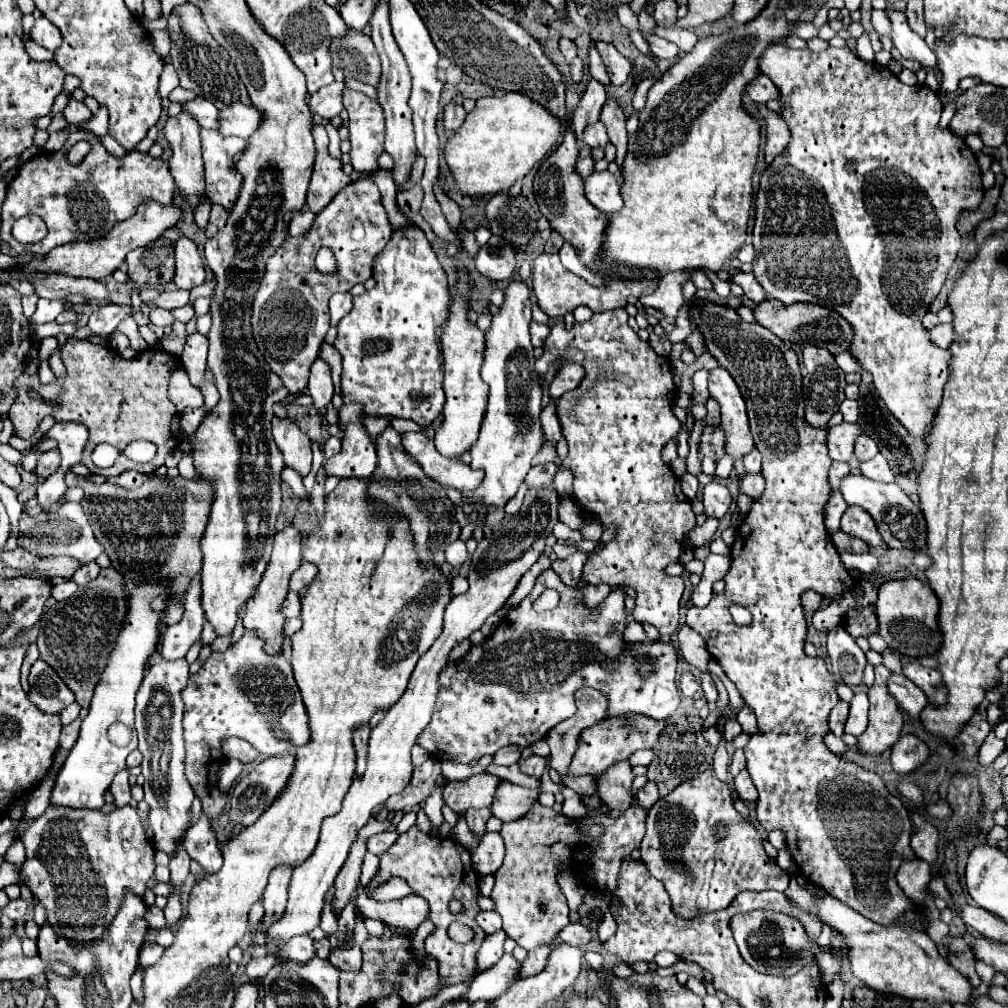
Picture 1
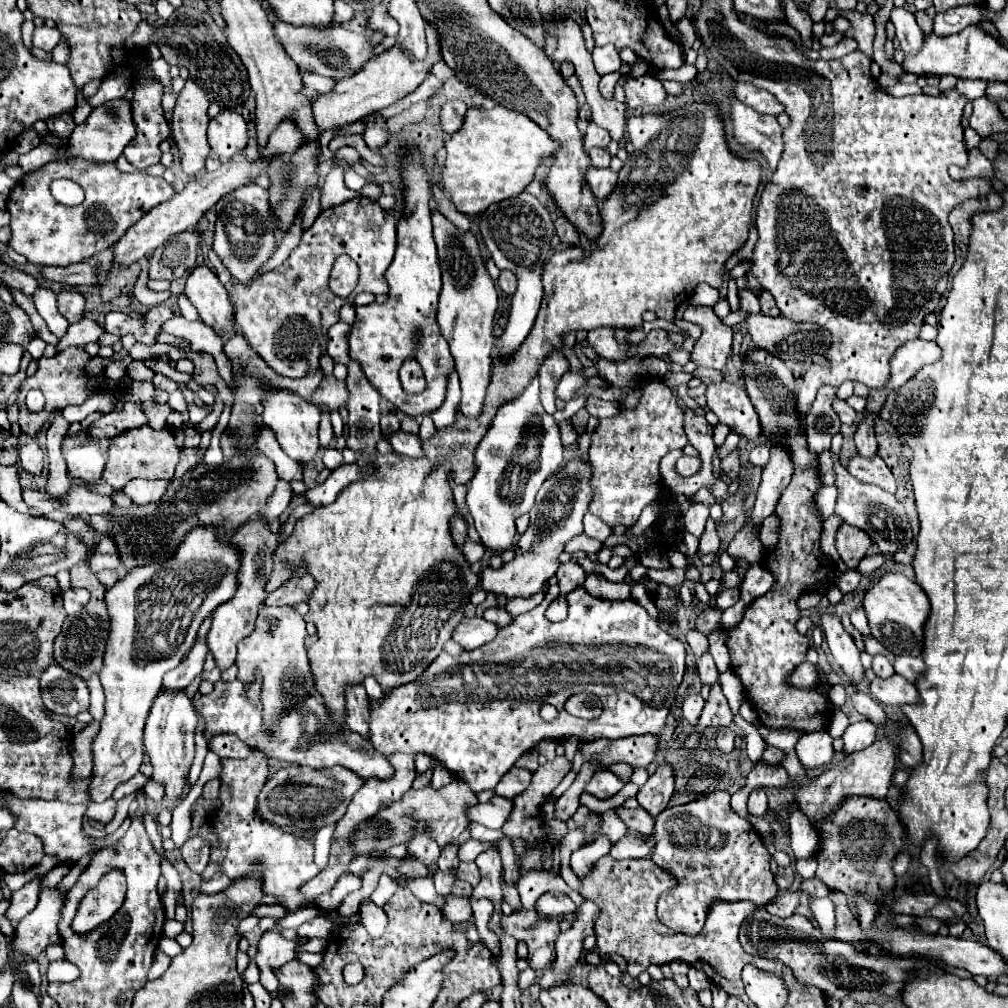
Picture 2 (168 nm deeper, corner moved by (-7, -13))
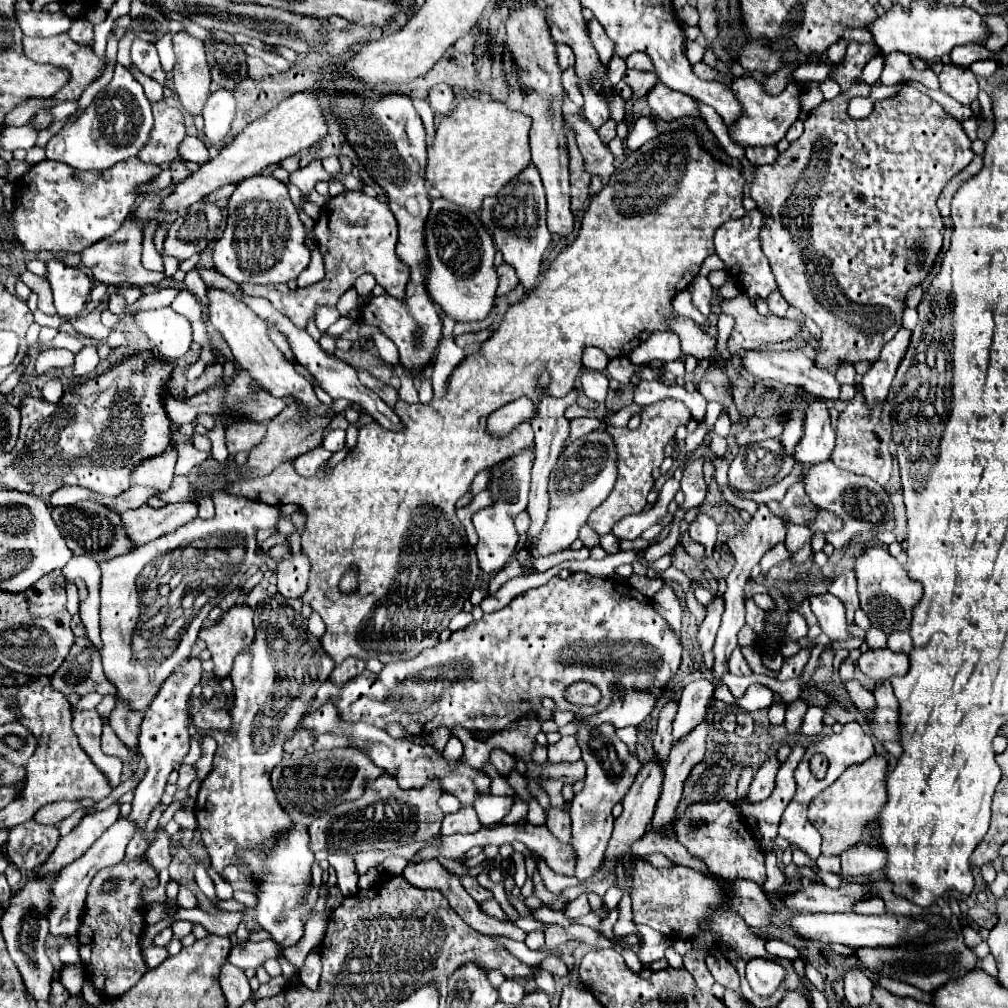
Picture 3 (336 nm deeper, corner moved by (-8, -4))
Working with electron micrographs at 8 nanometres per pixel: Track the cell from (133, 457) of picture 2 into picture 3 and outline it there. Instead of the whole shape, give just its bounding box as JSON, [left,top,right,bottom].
[132,439,176,491]

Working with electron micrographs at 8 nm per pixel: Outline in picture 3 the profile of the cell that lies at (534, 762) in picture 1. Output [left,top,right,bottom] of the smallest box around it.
[490,749,514,775]

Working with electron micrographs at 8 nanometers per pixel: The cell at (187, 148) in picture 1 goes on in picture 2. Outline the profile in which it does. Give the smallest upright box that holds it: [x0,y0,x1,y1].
[171,80,211,176]

